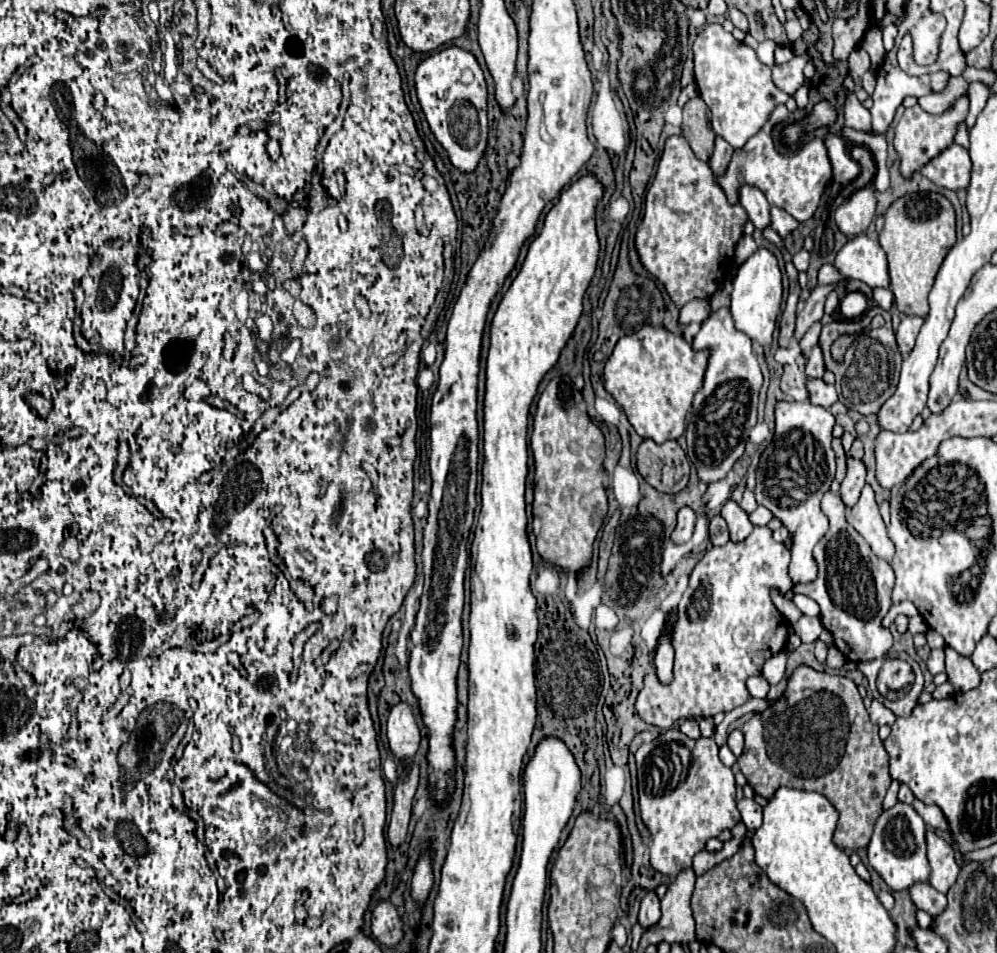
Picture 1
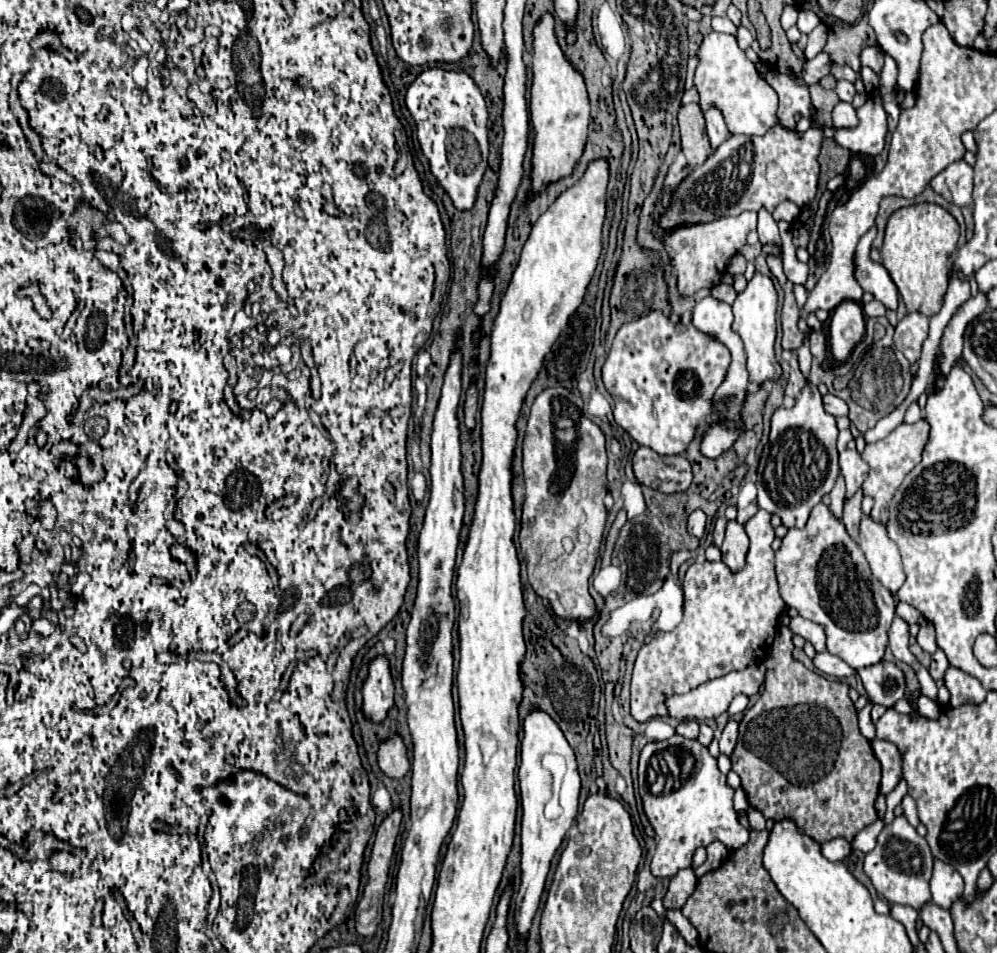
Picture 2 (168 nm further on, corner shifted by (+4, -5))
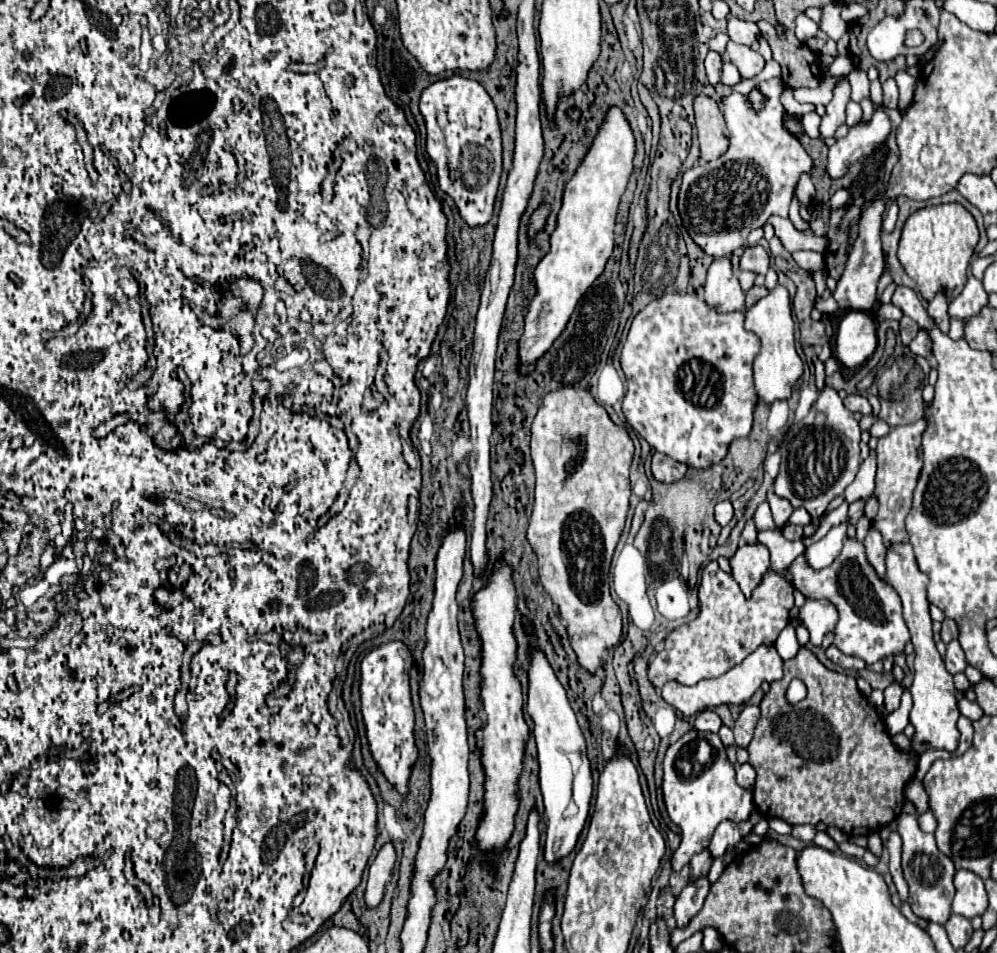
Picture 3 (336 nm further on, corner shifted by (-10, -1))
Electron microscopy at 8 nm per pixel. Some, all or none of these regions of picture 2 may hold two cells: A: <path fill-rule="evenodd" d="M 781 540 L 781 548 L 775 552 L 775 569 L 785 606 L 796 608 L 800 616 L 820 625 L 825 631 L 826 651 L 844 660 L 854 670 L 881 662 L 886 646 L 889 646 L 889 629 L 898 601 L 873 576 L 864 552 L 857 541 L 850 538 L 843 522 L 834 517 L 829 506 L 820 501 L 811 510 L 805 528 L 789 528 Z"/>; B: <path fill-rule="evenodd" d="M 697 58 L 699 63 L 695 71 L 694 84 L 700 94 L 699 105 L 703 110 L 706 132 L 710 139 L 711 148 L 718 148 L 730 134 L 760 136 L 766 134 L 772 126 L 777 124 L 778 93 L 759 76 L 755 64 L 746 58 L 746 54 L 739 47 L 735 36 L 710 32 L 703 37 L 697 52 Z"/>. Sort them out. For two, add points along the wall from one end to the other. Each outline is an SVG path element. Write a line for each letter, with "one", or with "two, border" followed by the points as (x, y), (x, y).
A: one
B: two, border (703, 111), (710, 106), (714, 106), (723, 115), (725, 126), (731, 133)

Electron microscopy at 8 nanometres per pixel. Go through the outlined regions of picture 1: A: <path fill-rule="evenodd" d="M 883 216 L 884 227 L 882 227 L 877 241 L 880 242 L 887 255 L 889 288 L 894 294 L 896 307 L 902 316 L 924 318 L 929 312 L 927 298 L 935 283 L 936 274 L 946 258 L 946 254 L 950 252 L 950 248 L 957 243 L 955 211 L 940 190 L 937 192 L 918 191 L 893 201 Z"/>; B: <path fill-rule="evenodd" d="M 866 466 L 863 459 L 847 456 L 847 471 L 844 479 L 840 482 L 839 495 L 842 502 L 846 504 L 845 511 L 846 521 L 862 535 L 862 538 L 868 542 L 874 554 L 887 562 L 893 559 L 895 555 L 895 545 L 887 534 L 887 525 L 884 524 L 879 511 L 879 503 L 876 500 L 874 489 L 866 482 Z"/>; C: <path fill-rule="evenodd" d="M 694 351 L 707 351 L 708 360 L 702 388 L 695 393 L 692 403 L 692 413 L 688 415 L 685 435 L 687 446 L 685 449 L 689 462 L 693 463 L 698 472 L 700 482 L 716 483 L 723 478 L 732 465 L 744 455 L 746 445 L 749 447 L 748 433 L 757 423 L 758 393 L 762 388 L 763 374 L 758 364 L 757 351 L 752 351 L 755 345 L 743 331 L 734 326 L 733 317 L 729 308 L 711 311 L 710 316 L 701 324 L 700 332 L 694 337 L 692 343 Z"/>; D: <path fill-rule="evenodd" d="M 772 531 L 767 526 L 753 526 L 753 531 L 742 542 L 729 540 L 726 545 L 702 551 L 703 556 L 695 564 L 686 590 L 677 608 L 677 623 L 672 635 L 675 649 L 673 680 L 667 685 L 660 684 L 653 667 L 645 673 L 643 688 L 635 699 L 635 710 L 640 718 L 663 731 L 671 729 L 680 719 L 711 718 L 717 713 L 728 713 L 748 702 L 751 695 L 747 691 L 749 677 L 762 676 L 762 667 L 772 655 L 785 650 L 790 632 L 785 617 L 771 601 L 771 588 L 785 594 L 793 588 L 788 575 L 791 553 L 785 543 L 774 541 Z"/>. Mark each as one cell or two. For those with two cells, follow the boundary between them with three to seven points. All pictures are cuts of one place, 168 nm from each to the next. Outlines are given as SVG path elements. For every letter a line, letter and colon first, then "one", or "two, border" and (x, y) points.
A: one
B: two, border (867, 482), (862, 487), (857, 501), (847, 508)
C: one
D: one

